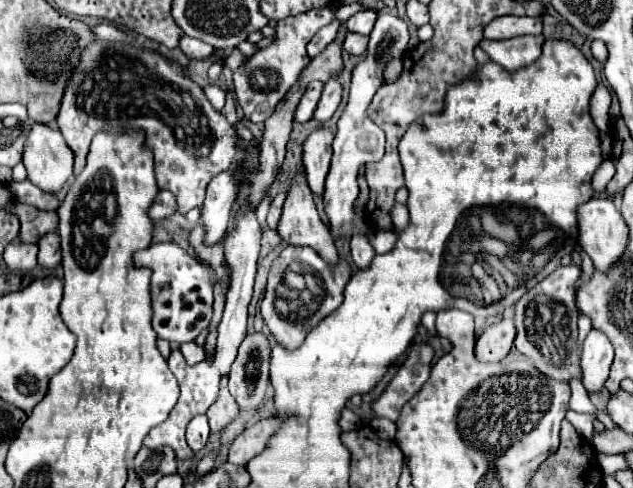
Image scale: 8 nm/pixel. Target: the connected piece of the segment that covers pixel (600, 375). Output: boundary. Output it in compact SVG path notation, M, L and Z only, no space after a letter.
M591 330L583 342L583 356L581 356L581 368L583 368L583 386L589 392L595 392L603 388L609 366L613 362L613 346L599 330Z

